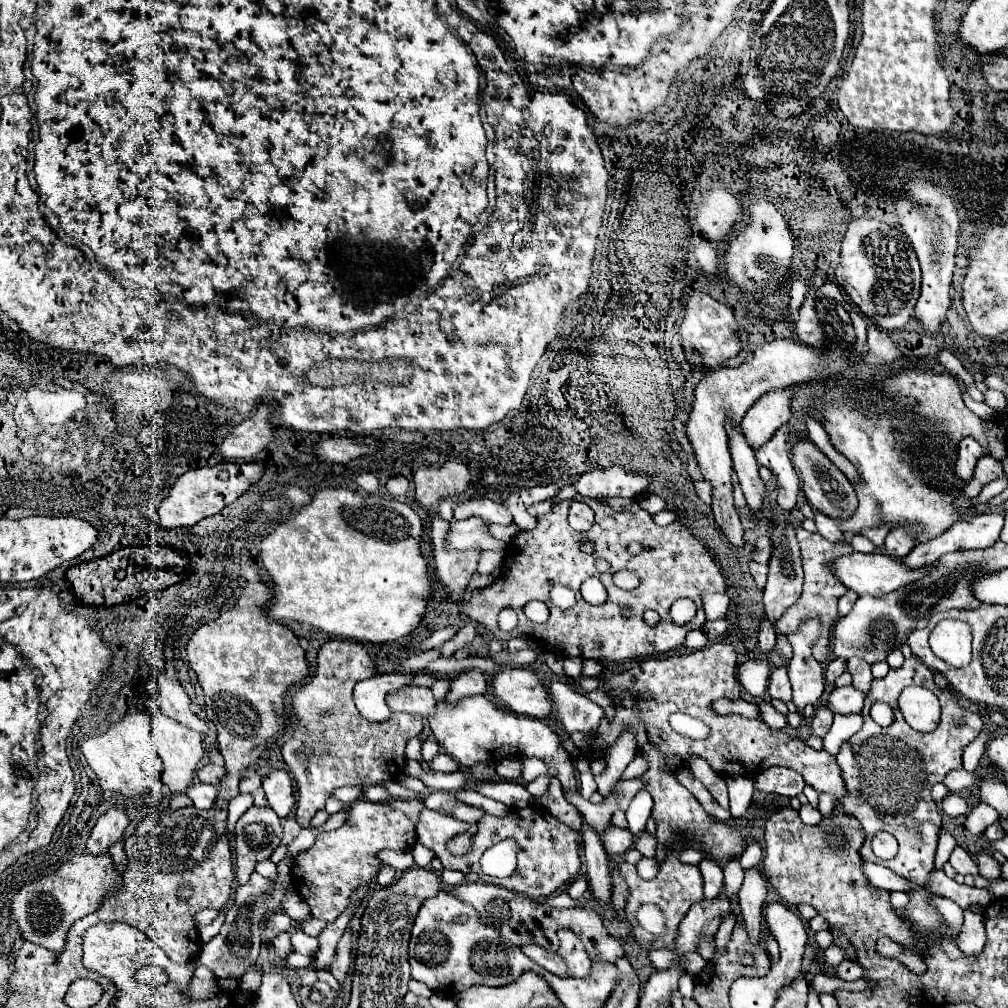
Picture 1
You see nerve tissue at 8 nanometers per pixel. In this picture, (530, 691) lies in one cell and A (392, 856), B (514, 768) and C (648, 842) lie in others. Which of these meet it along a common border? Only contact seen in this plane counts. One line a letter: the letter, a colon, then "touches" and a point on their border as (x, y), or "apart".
A: apart
B: apart
C: apart

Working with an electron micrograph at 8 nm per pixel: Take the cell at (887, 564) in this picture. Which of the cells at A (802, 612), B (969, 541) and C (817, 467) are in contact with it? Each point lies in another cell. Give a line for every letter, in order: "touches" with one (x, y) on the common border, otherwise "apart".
A: touches (835, 574)
B: touches (916, 567)
C: apart

